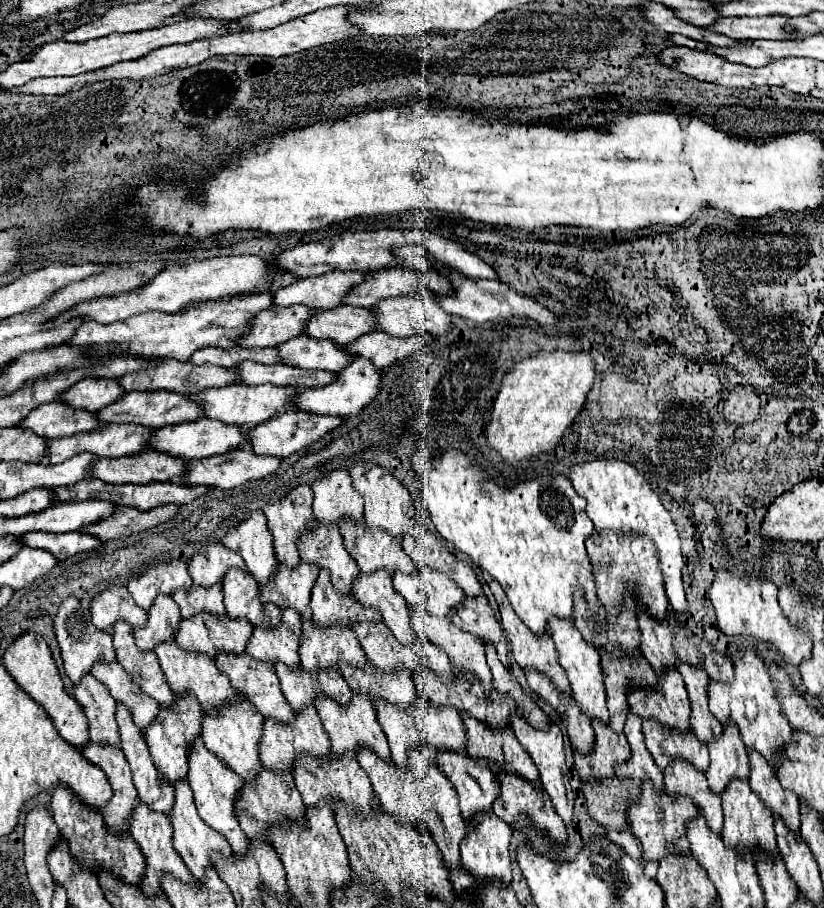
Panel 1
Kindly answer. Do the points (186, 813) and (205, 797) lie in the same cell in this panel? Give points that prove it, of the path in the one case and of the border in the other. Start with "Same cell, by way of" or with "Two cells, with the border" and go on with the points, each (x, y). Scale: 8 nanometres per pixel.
Two cells, with the border (187, 780), (193, 791), (198, 815), (214, 831), (217, 831), (228, 840), (233, 854)

